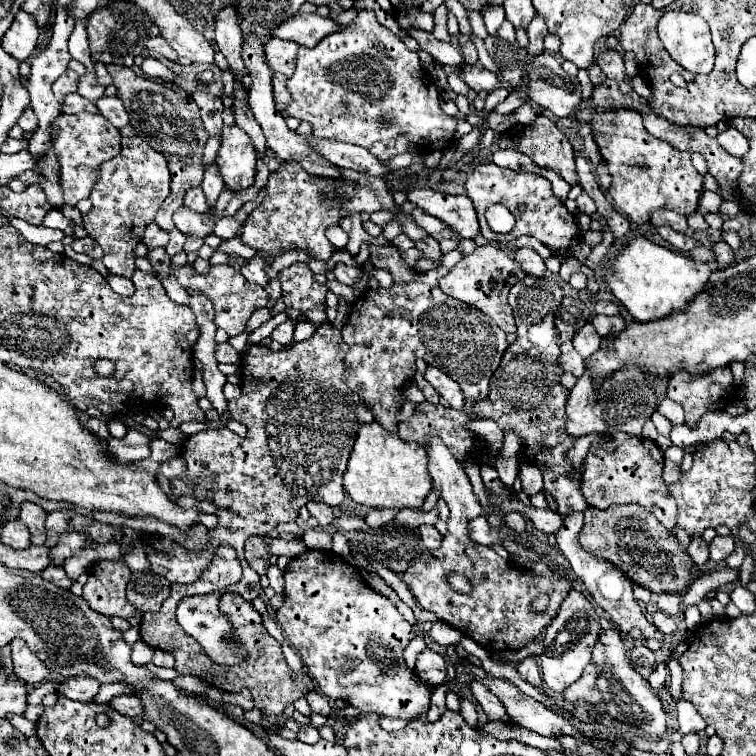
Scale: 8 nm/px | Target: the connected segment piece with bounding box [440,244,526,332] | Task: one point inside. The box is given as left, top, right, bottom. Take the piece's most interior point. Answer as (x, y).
(482, 279)

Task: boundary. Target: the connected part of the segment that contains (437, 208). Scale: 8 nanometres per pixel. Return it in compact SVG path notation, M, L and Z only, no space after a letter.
M406 188L406 190L410 202L446 222L460 238L476 238L480 234L476 212L468 196L450 196L430 188Z

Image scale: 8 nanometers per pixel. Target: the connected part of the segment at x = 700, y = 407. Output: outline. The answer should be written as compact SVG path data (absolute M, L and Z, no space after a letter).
M716 368L714 372L692 376L690 372L678 370L668 380L668 398L682 404L686 412L686 424L698 426L698 420L706 412L720 412L728 402L736 400L736 384L732 370Z

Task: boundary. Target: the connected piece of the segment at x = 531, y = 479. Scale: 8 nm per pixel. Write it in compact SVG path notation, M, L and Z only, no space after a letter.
M521 463L519 477L522 482L522 491L532 496L543 491L542 472L532 464Z

